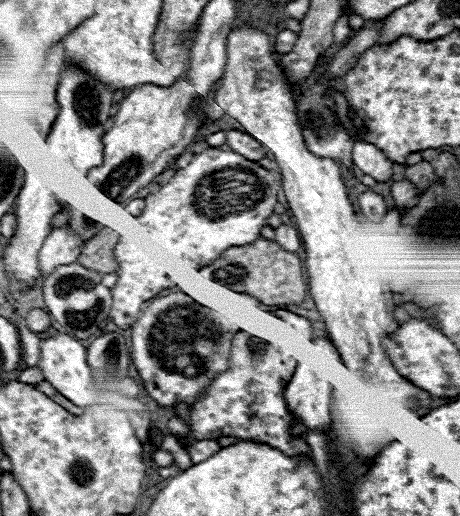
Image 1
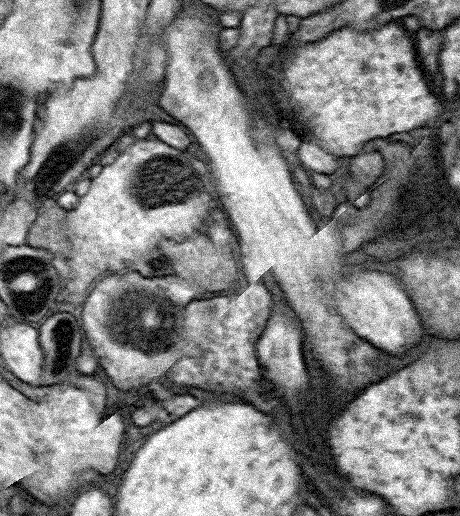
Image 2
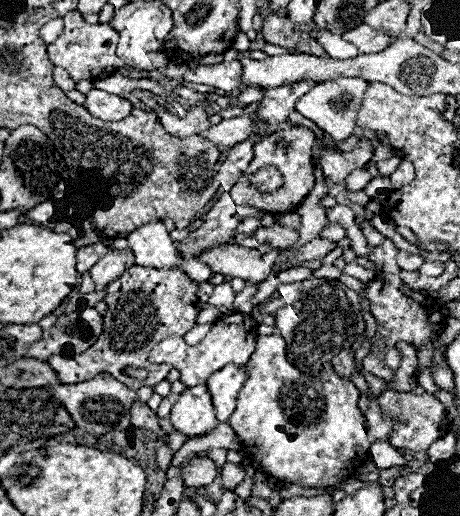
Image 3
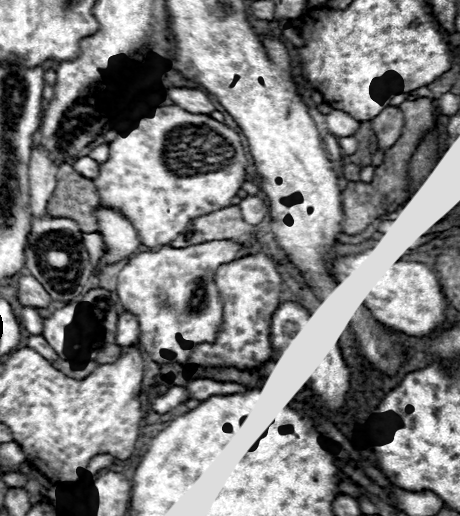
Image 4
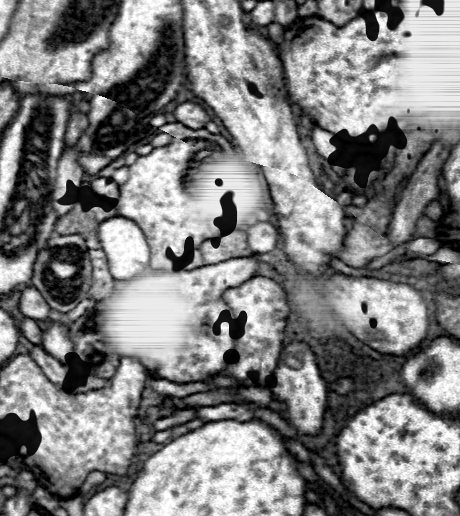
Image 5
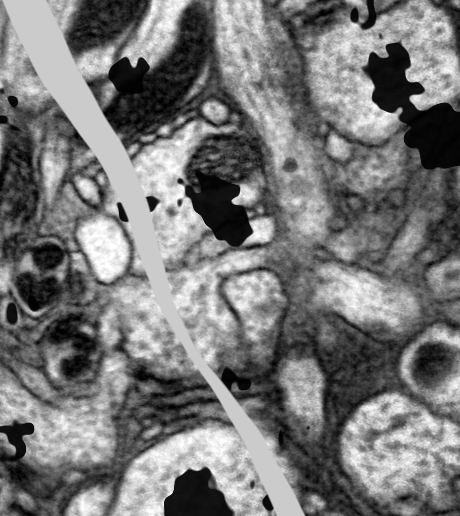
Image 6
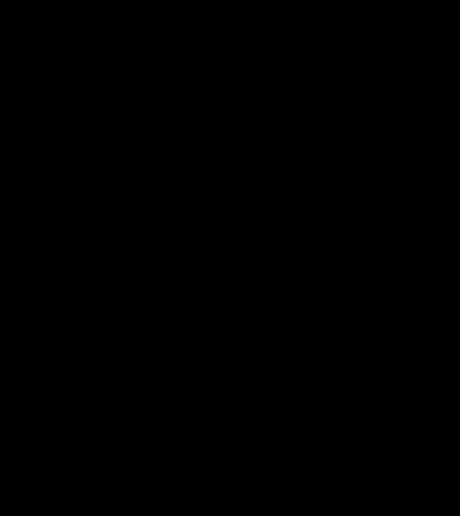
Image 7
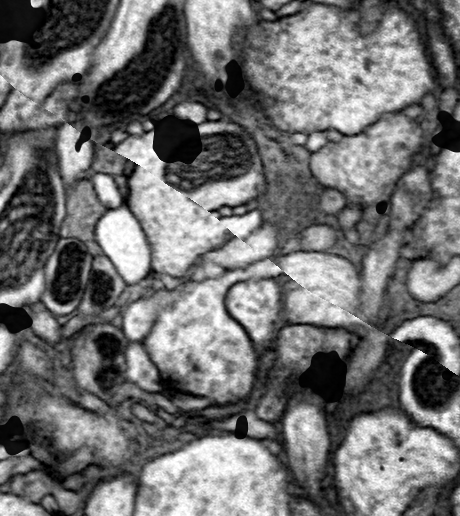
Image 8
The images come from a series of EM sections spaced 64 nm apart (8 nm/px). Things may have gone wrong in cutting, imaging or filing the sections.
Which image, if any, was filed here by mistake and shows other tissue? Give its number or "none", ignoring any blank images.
3

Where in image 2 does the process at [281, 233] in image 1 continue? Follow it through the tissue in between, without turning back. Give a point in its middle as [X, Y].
[221, 235]

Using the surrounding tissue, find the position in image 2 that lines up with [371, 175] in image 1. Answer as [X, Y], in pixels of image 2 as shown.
[319, 169]

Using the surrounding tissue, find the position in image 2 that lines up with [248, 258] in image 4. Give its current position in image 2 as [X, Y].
[221, 294]

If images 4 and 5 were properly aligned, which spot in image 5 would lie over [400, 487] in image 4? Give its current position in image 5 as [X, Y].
[365, 499]

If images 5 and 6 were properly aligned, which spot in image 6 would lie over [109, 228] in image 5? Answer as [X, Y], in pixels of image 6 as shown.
[91, 229]

